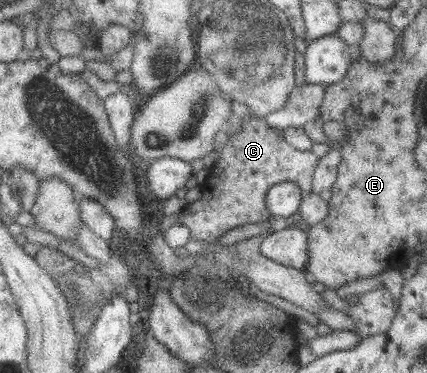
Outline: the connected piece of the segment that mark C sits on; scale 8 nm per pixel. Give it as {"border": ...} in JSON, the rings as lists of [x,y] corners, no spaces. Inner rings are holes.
{"border":[[[259,117],[242,119],[242,125],[236,130],[223,134],[216,150],[217,159],[208,169],[203,182],[210,191],[201,193],[198,200],[186,205],[176,222],[189,229],[189,239],[215,243],[224,231],[233,227],[270,220],[265,196],[275,183],[296,183],[303,194],[312,191],[312,173],[317,167],[318,157],[310,150],[301,151],[291,147],[283,139],[282,130],[269,127]]]}

